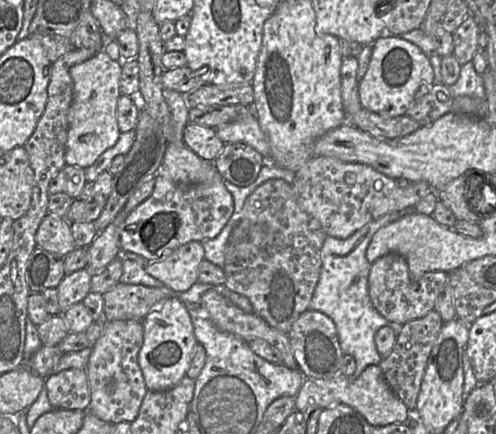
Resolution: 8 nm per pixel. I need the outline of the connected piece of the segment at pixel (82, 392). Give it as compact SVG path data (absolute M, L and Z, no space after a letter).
M70 368L51 374L45 386L54 409L88 410L91 394L85 369Z

